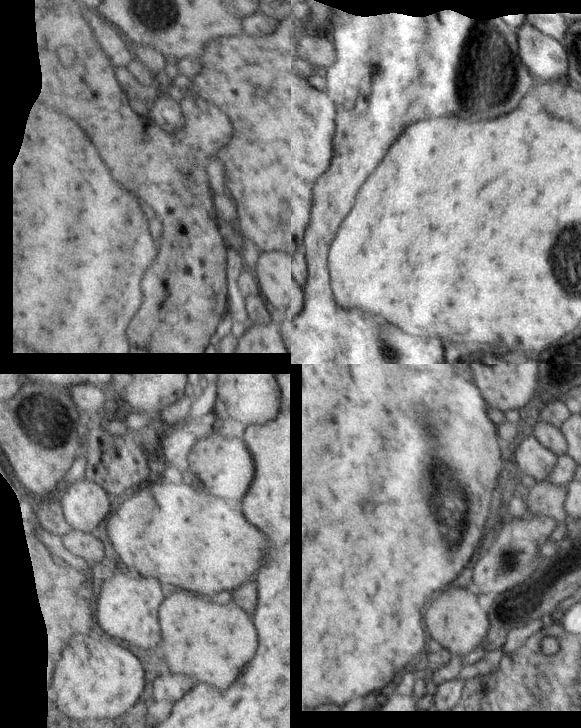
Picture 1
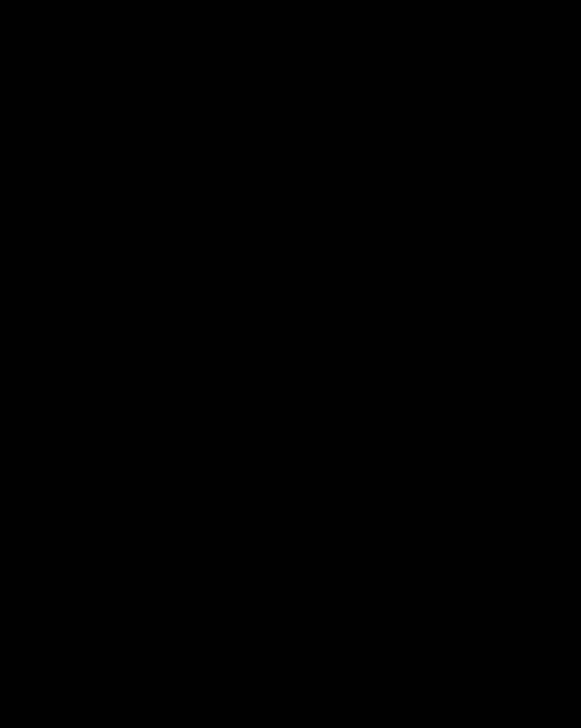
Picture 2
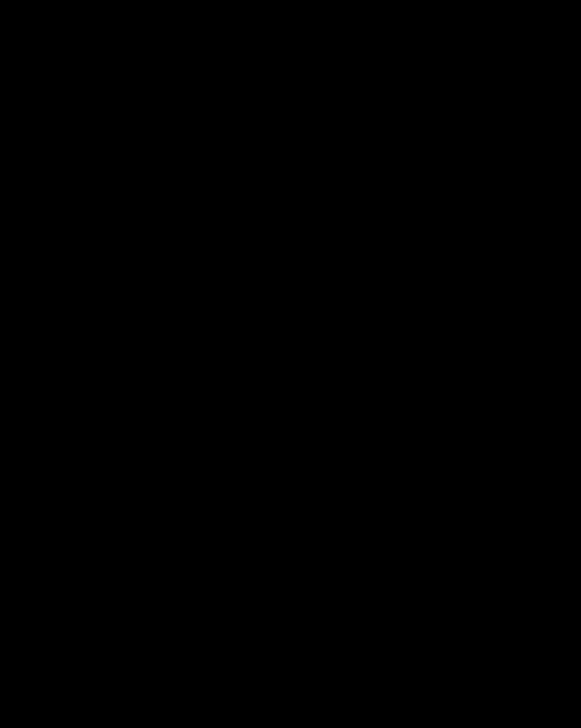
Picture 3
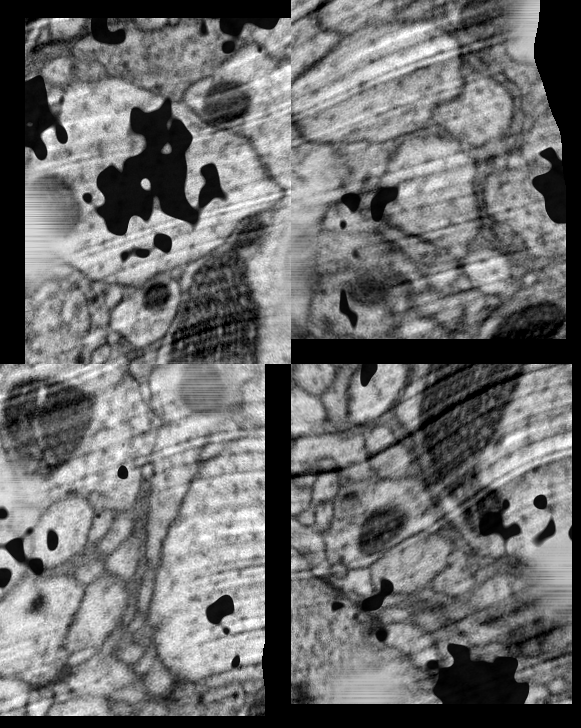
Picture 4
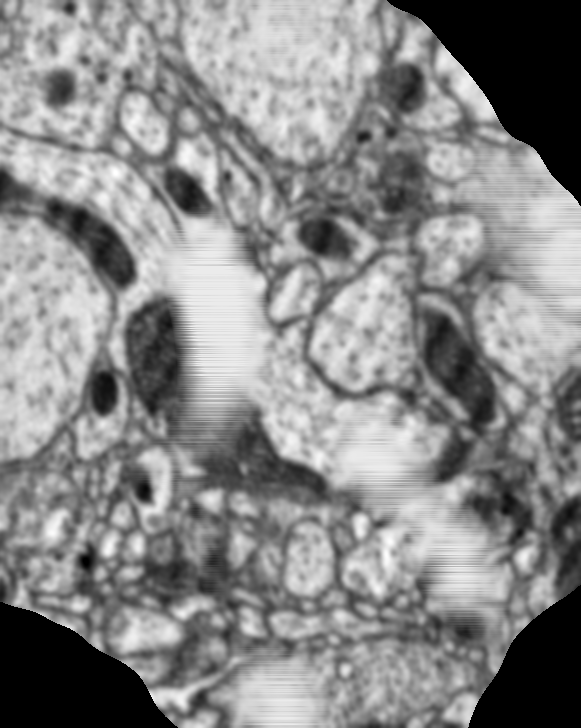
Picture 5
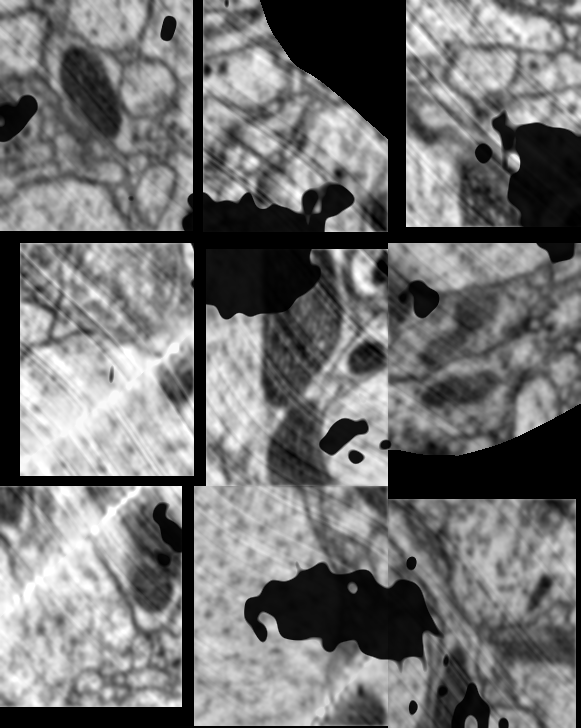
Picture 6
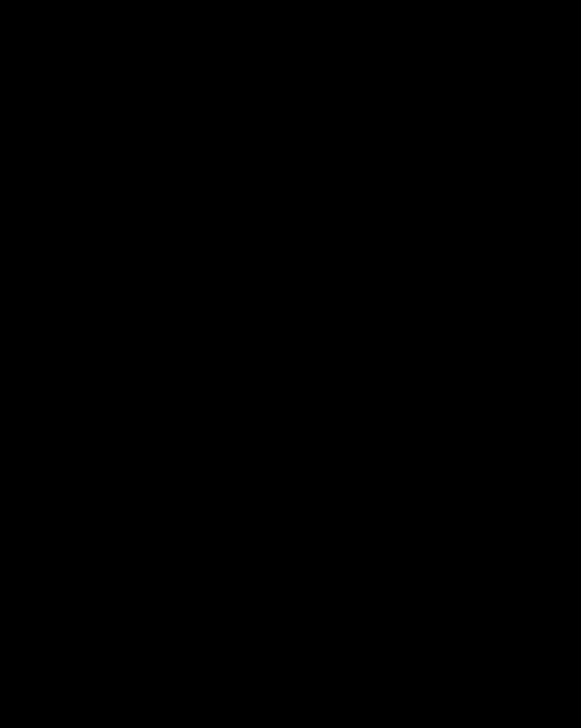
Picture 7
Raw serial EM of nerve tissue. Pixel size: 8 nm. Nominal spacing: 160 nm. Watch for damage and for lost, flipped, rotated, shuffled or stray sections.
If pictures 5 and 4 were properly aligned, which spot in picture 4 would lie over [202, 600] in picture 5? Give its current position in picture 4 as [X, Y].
[317, 490]

